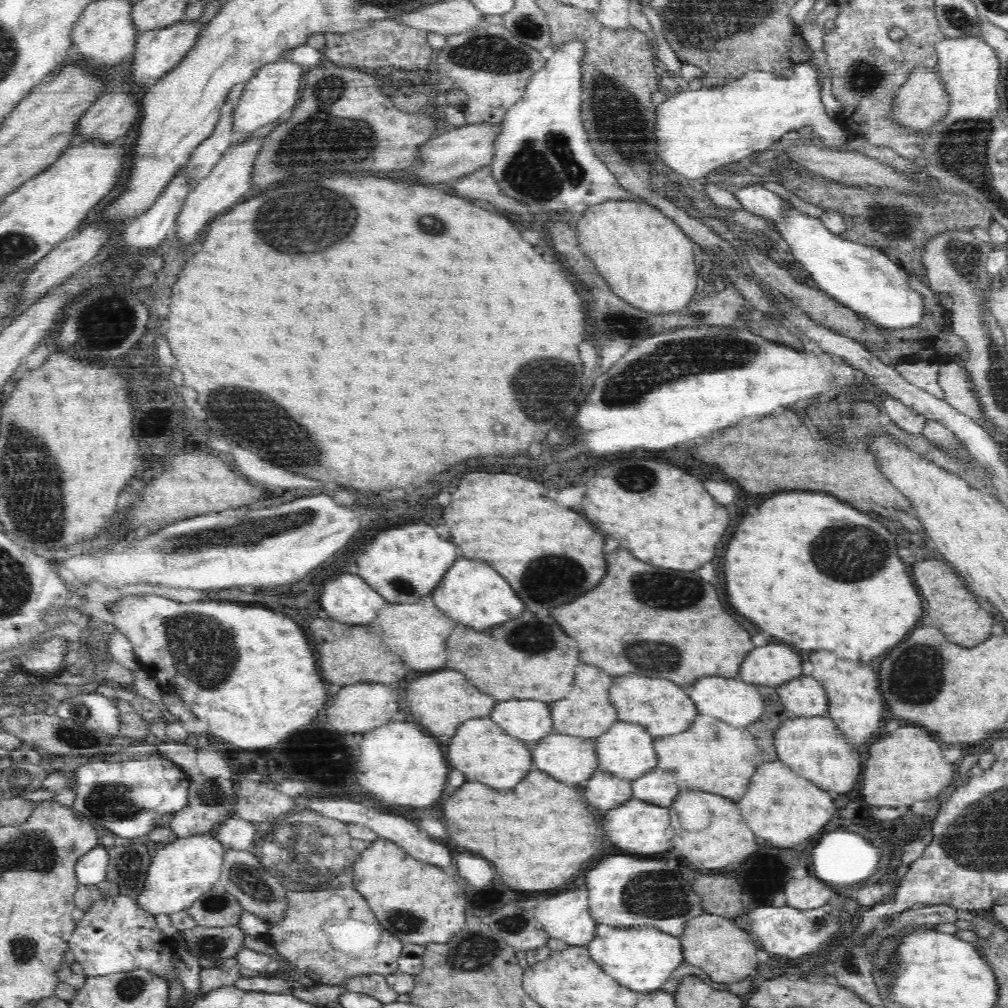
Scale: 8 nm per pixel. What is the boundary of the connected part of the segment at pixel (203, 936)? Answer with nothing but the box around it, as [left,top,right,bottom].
[182,924,246,962]

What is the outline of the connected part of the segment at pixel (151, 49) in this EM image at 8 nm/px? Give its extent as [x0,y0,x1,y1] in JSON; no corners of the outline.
[131,20,206,88]

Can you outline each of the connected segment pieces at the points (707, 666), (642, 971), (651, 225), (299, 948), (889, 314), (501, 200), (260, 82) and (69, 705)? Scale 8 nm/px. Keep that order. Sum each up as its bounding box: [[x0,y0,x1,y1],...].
[[552,550,754,688],[585,923,684,993],[574,200,699,314],[269,885,403,985],[733,183,926,329],[443,166,534,220],[231,56,307,134],[57,693,119,736]]

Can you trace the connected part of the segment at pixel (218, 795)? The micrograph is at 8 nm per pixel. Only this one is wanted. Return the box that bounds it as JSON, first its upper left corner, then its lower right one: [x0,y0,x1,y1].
[170,774,237,838]

